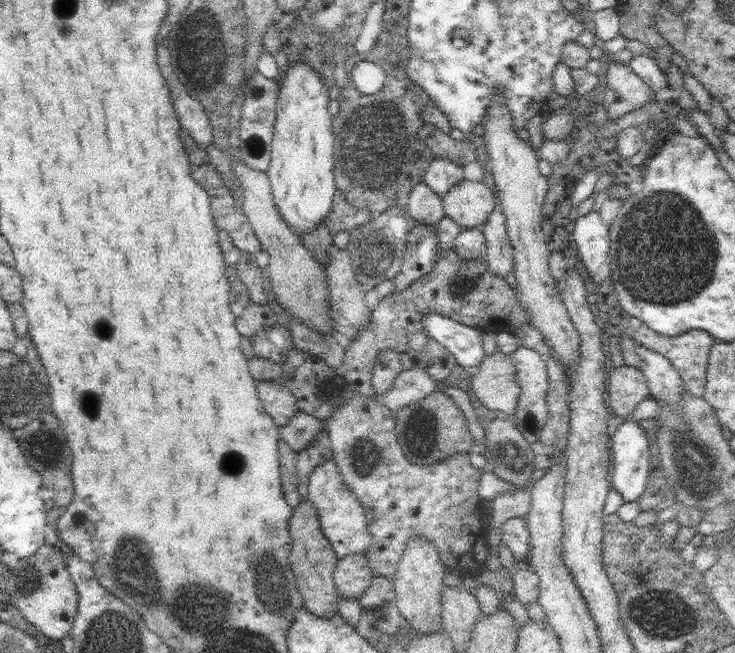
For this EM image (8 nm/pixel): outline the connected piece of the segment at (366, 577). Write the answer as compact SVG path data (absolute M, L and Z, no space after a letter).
M353 554L337 560L333 572L337 594L345 600L361 600L363 592L373 580L373 572L367 564L365 554Z

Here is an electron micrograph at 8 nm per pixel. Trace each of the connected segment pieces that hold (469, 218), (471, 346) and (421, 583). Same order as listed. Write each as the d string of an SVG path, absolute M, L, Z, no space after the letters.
M461 180L443 198L443 212L461 228L481 228L491 216L497 198L483 182Z
M437 312L427 314L421 320L421 326L435 346L439 346L441 350L447 348L451 352L459 366L479 366L483 362L485 354L481 348L479 328L467 328Z
M415 536L407 542L407 548L401 554L397 564L397 572L393 582L393 594L397 602L397 610L411 624L415 636L425 636L443 628L441 624L441 594L443 594L443 576L447 566L439 562L437 550L421 536Z

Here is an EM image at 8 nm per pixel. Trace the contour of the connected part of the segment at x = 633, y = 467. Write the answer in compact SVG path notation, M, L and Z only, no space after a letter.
M629 420L619 424L611 436L611 468L609 468L609 486L615 488L623 502L637 500L649 478L649 448L645 432L637 422Z

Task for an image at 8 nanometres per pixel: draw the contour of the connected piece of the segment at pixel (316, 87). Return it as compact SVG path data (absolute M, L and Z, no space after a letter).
M293 62L287 64L277 94L271 162L265 176L271 184L271 196L281 218L295 234L305 234L313 232L323 218L329 218L333 194L337 190L333 180L333 116L327 112L329 88L323 86L309 64Z

